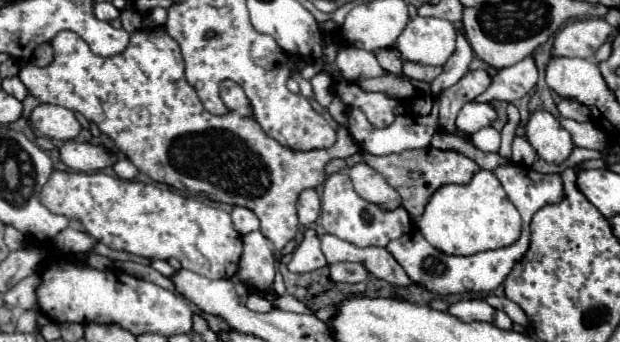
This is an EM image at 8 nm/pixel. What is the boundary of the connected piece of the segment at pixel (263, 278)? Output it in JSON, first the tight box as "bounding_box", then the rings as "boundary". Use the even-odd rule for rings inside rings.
{"bounding_box":[238,231,276,313],"boundary":[[[252,231],[242,237],[244,253],[240,259],[238,277],[244,283],[250,283],[252,289],[248,289],[246,307],[250,311],[266,313],[272,307],[272,303],[266,299],[266,295],[276,295],[274,291],[274,249],[268,243],[268,239],[260,231]]]}

